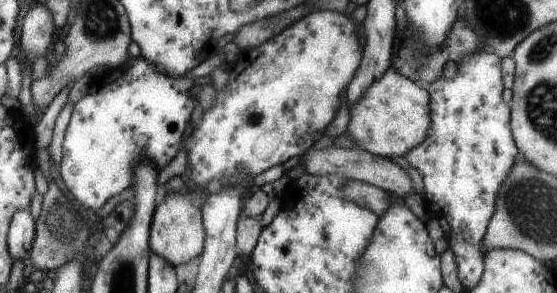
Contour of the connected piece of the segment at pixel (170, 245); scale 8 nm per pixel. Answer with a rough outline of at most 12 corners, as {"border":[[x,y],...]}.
{"border":[[184,192],[161,195],[154,253],[174,266],[204,252],[202,207]]}

